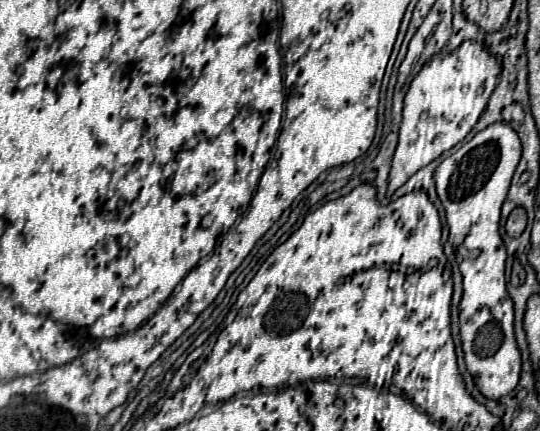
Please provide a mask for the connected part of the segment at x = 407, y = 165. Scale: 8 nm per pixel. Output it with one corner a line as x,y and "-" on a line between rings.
463,42
457,50
445,58
437,56
423,66
417,78
411,82
403,100
403,122
399,130
399,144
393,156
387,196
401,188
419,168
433,162
445,150
461,142
479,116
483,114
491,92
497,86
499,60
491,56
485,46
477,42

